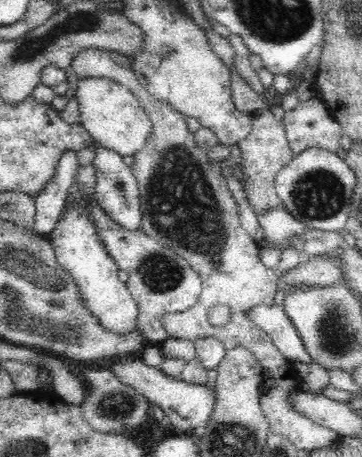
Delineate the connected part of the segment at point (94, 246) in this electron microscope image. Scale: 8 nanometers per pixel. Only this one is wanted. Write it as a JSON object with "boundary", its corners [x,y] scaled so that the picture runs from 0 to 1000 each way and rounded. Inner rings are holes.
{"boundary":[[[229,425],[224,433],[191,442],[174,468],[163,473],[152,503],[135,512],[135,525],[152,538],[163,578],[185,586],[191,600],[207,608],[207,621],[218,626],[218,643],[229,648],[229,661],[240,661],[240,678],[279,700],[285,718],[318,731],[345,731],[373,713],[384,713],[378,661],[362,648],[356,626],[329,613],[334,586],[318,578],[318,569],[296,556],[296,543],[285,538],[285,521],[273,516],[273,503],[251,477],[257,438],[262,425]]]}

